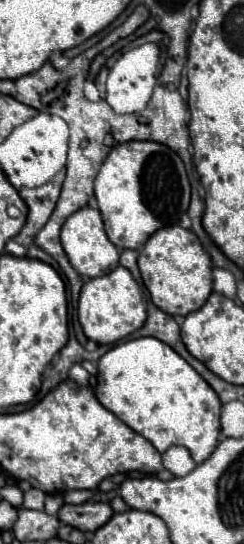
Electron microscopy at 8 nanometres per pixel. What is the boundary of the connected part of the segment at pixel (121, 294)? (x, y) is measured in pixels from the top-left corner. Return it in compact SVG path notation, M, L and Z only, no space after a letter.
M117 265L111 273L103 277L93 277L83 283L77 313L79 313L79 323L87 339L95 343L105 343L105 345L115 343L127 337L129 333L137 331L147 319L147 309L141 299L141 289L131 277L129 269L121 265Z

